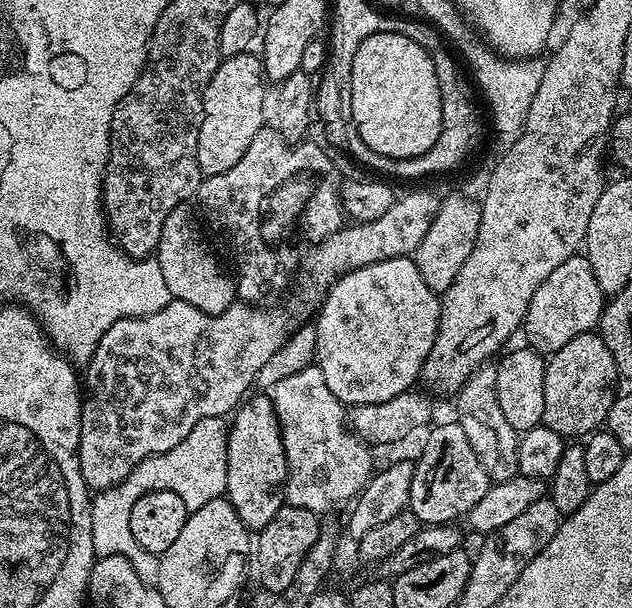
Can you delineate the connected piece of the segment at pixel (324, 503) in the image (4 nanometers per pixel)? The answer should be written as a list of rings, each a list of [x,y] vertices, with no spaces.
[[[317,365],[300,369],[297,373],[277,381],[269,391],[277,421],[281,429],[281,437],[285,445],[287,458],[287,482],[285,484],[285,499],[290,506],[309,509],[316,513],[324,513],[334,503],[354,500],[359,492],[367,486],[377,464],[371,456],[372,448],[358,439],[345,422],[345,405],[333,393],[329,393],[329,385],[325,385],[325,376]]]

